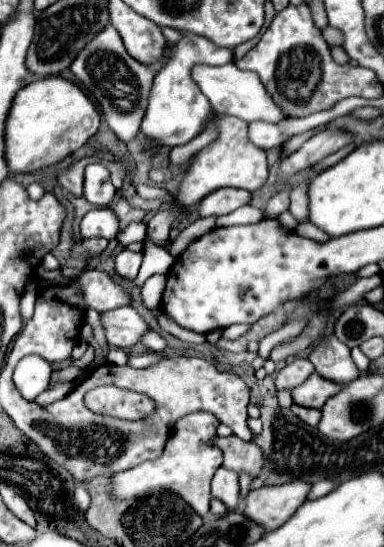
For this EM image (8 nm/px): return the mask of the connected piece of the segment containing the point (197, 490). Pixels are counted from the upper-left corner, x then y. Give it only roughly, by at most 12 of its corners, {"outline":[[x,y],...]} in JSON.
{"outline":[[211,412],[177,420],[159,458],[113,476],[115,496],[169,488],[205,516],[223,460]]}

